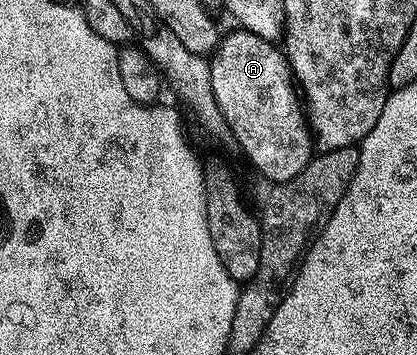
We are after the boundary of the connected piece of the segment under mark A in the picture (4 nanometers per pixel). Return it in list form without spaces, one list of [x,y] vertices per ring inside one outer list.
[[[236,29],[233,35],[226,34],[219,40],[210,59],[212,88],[218,101],[218,109],[224,118],[224,126],[236,138],[244,155],[269,179],[269,184],[290,181],[314,154],[314,136],[309,128],[301,96],[294,86],[292,68],[281,48],[275,42],[258,37],[243,29]]]

